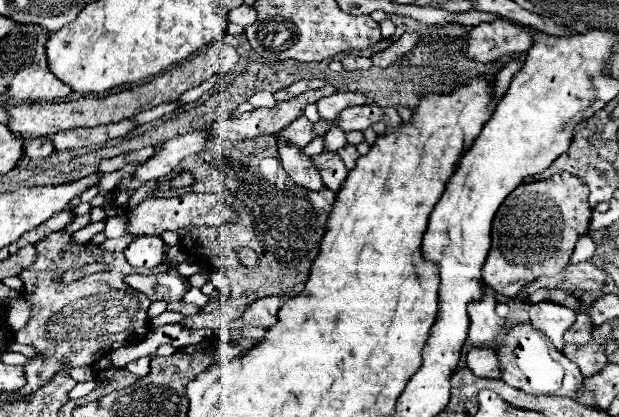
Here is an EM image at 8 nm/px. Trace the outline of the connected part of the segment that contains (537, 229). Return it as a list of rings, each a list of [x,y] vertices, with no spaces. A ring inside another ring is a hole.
[[[565,172],[541,182],[517,186],[493,218],[493,246],[483,264],[485,286],[507,298],[515,298],[535,278],[559,274],[569,264],[577,238],[589,226],[591,208],[587,194],[583,180]]]

